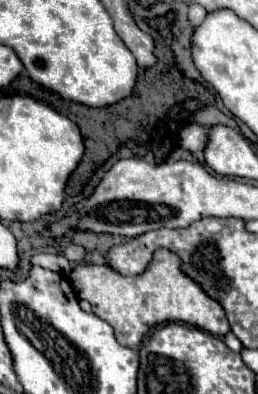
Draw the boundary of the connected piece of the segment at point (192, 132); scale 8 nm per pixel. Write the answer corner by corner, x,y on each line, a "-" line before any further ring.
187,125
181,129
181,147
195,153
195,151
203,151
207,147
207,127
203,125

